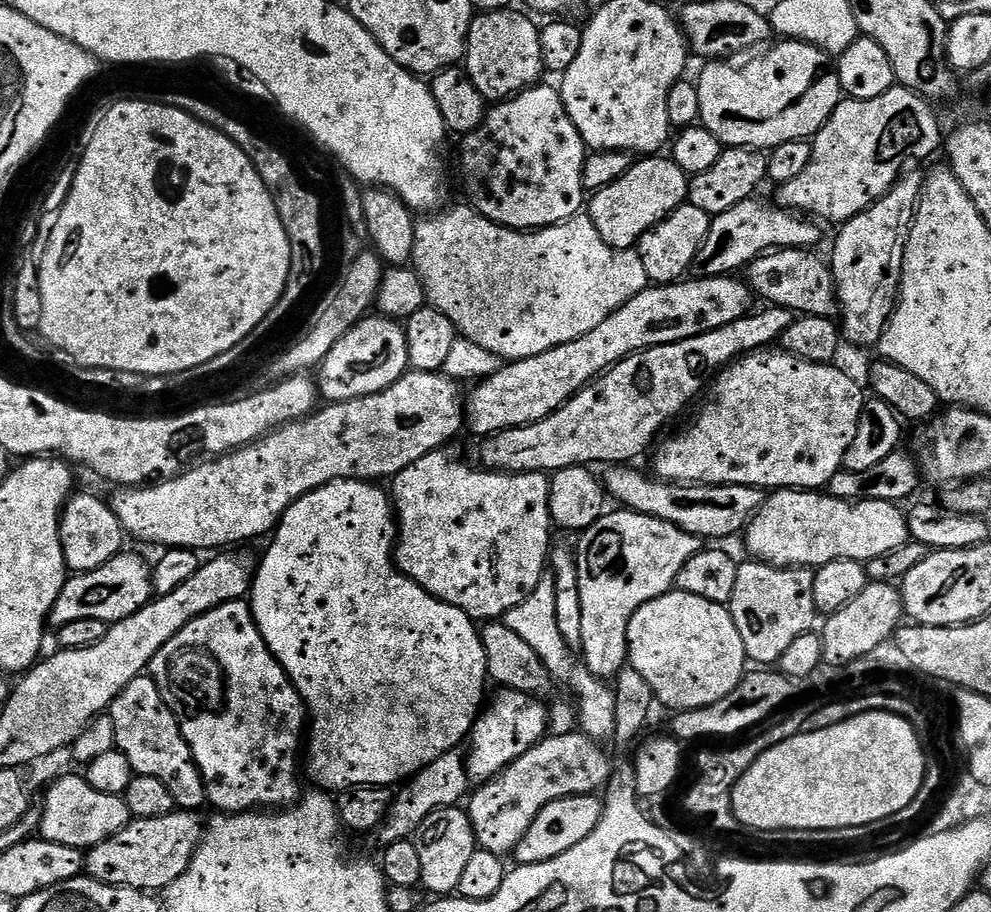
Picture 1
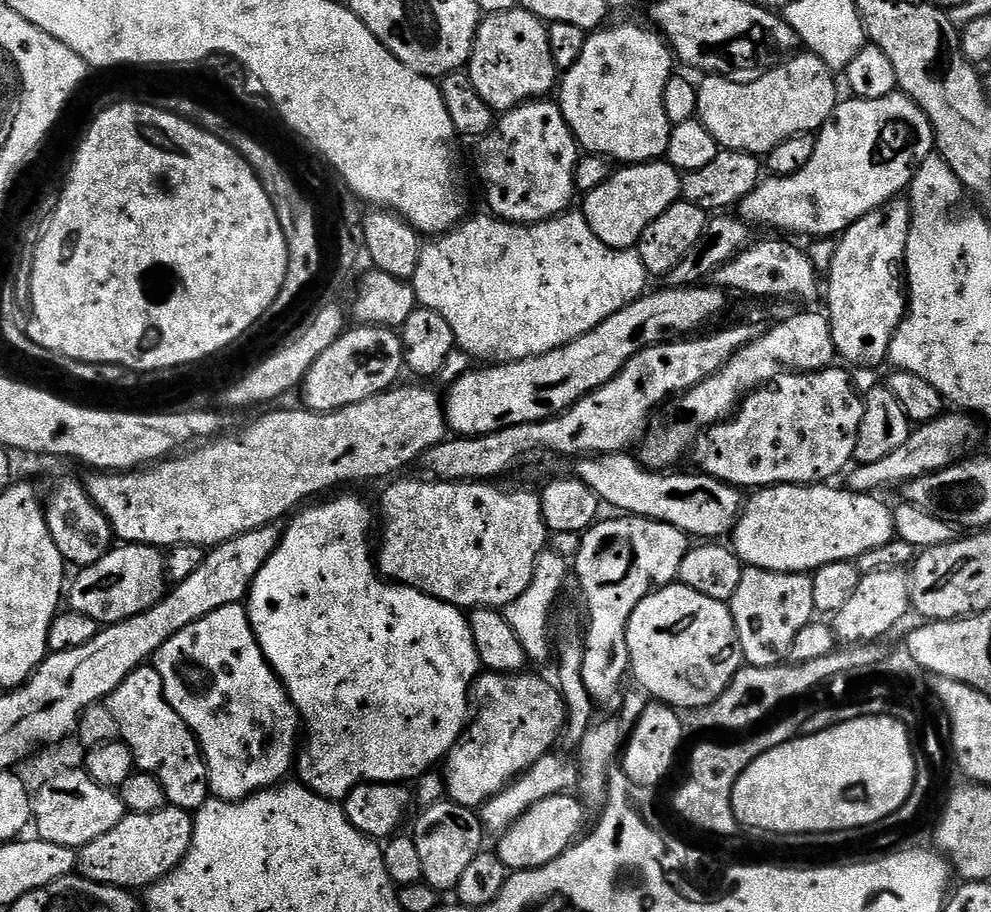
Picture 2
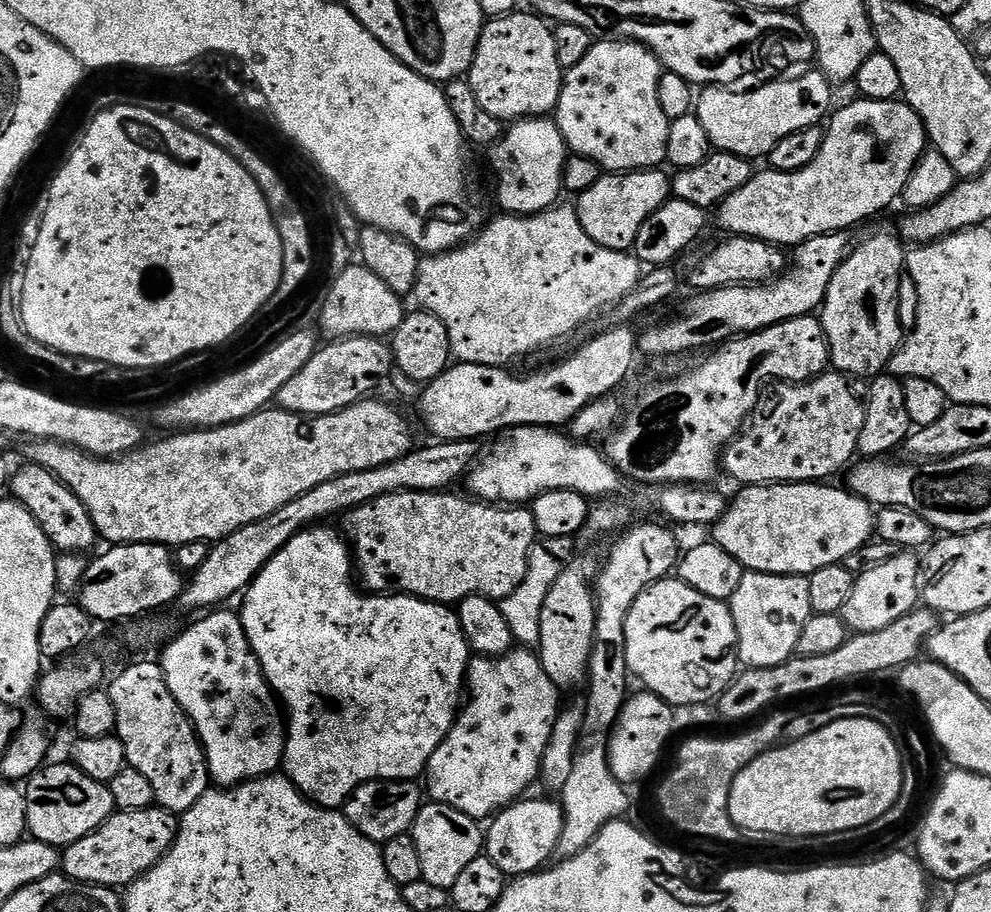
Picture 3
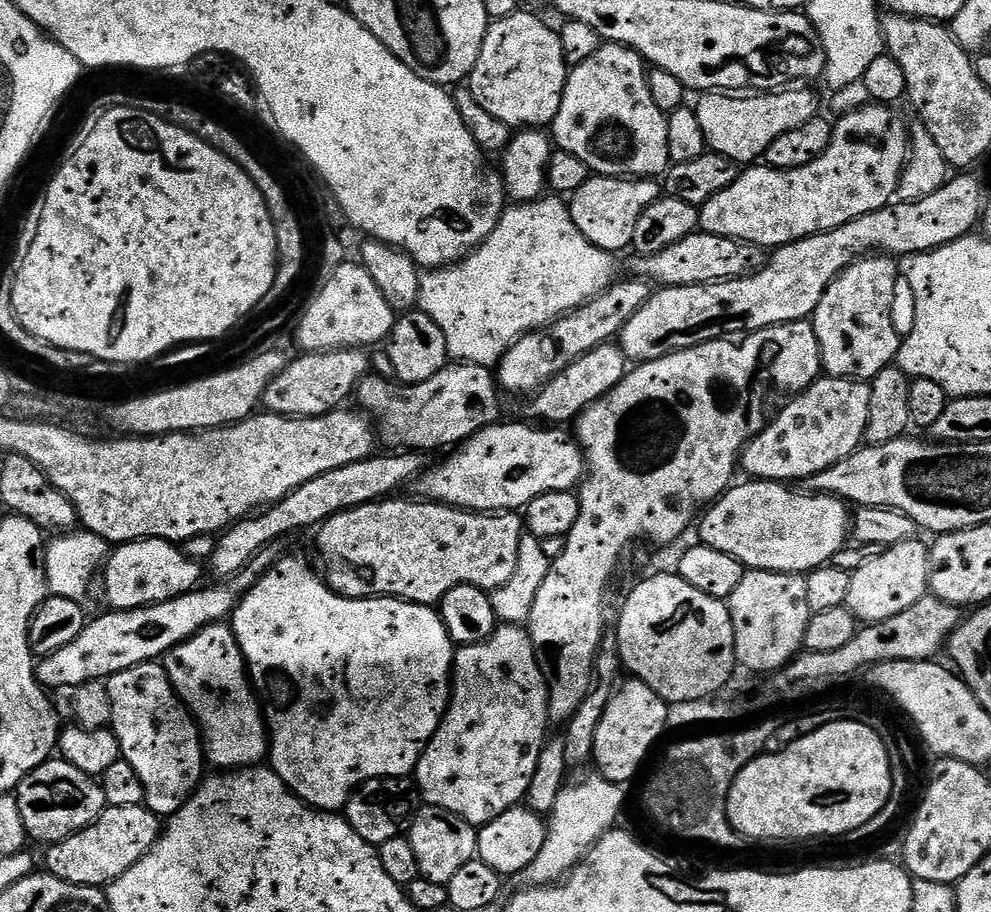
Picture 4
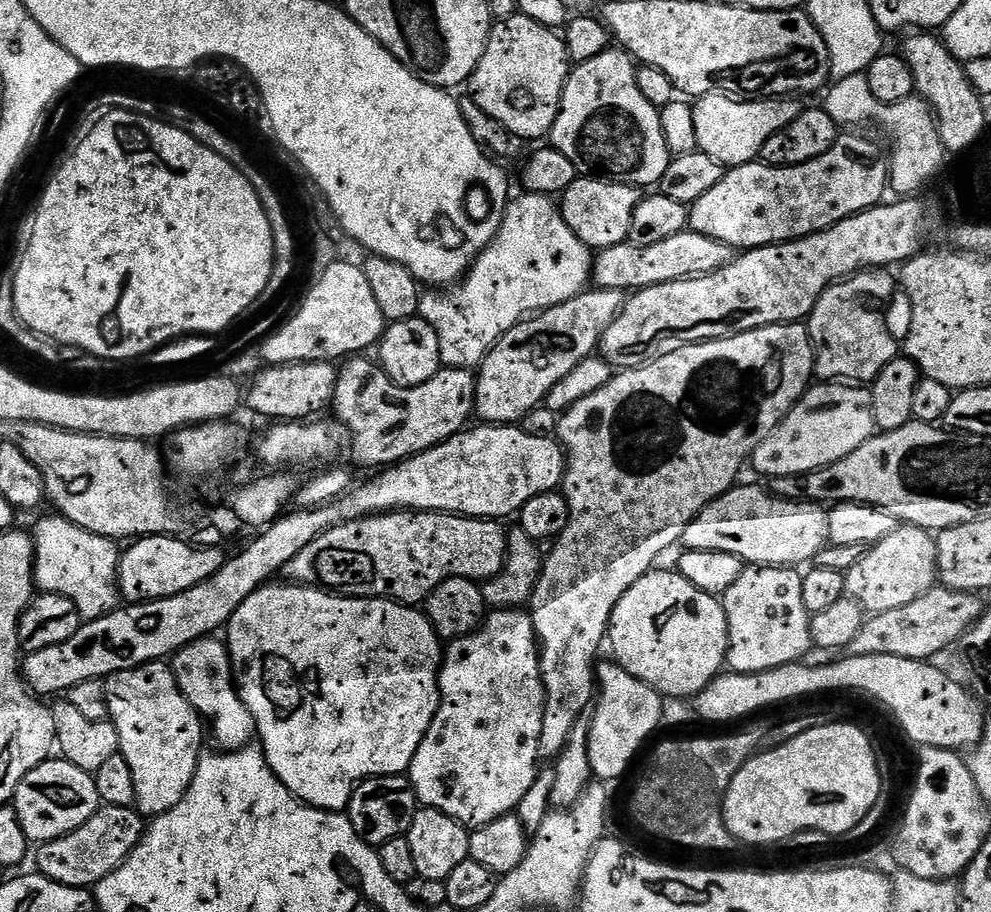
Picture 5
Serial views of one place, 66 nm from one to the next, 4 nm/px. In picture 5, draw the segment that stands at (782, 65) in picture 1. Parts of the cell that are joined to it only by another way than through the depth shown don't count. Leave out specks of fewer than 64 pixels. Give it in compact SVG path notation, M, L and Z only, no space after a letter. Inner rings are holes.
M723 91L707 92L692 104L699 151L710 154L725 169L753 163L774 134L786 130L802 110L796 98L733 98Z

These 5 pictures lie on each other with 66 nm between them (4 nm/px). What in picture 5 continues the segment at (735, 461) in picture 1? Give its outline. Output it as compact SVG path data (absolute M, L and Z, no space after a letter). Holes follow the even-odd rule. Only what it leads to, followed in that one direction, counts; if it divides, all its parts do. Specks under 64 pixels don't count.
M820 382L809 387L780 425L753 450L750 464L767 478L801 476L854 454L876 431L872 393L867 387Z

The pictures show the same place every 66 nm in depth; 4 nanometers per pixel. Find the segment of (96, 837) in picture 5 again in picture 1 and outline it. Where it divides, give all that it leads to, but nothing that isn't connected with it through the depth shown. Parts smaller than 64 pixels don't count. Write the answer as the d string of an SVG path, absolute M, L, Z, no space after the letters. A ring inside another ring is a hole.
M177 810L162 818L133 819L118 834L87 849L84 872L98 882L119 888L139 888L149 894L166 889L190 866L206 831L196 816L192 810Z

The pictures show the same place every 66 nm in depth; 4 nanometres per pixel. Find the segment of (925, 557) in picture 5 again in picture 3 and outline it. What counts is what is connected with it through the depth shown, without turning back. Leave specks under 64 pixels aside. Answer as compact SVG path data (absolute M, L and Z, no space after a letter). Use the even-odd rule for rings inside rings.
M900 550L894 558L867 568L856 576L854 590L838 614L844 619L849 633L886 630L890 622L898 622L898 618L917 607L920 598L920 561L921 557L915 551Z

